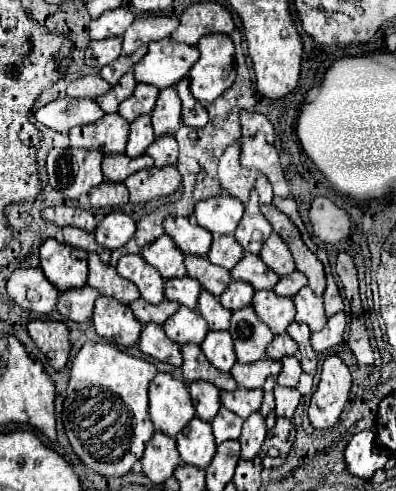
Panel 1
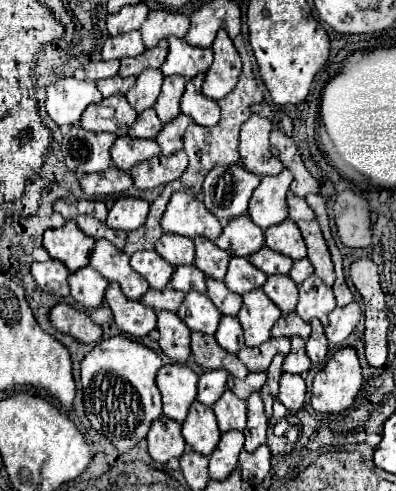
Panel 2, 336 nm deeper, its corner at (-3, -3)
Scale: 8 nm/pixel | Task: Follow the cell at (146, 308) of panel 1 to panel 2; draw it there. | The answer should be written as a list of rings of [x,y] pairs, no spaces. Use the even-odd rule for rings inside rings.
[[[164,288],[164,290],[148,290],[142,298],[140,304],[160,312],[160,310],[168,310],[168,312],[176,312],[180,308],[180,304],[184,302],[186,294],[172,290],[172,288]]]

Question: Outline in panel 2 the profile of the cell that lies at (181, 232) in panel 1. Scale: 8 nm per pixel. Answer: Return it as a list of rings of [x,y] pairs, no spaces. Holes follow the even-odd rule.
[[[176,192],[170,198],[160,224],[164,232],[188,236],[192,240],[204,236],[214,242],[222,232],[222,224],[216,220],[216,216],[212,216],[194,194],[186,192]]]

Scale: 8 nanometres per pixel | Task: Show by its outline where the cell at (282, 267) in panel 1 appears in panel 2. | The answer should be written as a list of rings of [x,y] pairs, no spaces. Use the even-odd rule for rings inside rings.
[[[286,218],[284,222],[268,228],[264,232],[266,236],[266,246],[278,254],[284,254],[292,260],[302,260],[306,258],[306,244],[304,238],[300,236],[300,230],[296,228],[296,224]]]

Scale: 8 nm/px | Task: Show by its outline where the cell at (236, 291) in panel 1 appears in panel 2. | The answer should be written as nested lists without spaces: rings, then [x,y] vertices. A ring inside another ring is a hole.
[[[232,258],[224,284],[228,290],[236,292],[236,294],[246,294],[250,290],[262,288],[262,284],[266,282],[266,274],[260,272],[256,266],[252,266],[248,262],[248,258]]]

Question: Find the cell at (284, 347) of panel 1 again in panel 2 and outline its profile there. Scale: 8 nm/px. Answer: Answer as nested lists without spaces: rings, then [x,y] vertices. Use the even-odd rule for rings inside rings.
[[[296,312],[292,314],[282,314],[280,320],[274,324],[272,328],[272,336],[274,338],[292,338],[292,336],[300,336],[302,340],[308,340],[310,336],[310,324],[300,320],[300,316],[296,316]]]

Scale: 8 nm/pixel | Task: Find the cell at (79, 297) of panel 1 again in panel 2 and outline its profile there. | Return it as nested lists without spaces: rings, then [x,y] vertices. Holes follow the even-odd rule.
[[[90,266],[70,274],[70,296],[84,308],[100,308],[108,282]]]

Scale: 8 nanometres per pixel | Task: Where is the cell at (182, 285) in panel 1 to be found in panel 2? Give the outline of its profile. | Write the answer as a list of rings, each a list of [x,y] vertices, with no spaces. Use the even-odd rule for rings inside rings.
[[[194,264],[176,266],[172,280],[170,280],[170,286],[174,290],[182,290],[182,292],[196,290],[196,292],[204,294],[206,292],[206,276]]]

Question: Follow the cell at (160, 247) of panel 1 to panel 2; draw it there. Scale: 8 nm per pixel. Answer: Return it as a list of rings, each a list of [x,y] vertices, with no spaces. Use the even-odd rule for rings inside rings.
[[[162,234],[154,250],[172,266],[192,264],[194,262],[194,242],[178,234]]]

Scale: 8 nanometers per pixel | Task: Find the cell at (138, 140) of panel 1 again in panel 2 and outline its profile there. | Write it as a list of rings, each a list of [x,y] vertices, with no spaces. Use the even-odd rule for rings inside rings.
[[[150,108],[150,110],[142,112],[142,114],[136,118],[136,122],[132,124],[132,128],[130,128],[128,134],[132,134],[134,138],[140,138],[138,134],[148,134],[148,136],[142,136],[142,138],[156,138],[160,130],[162,130],[162,124],[160,124],[156,112]]]

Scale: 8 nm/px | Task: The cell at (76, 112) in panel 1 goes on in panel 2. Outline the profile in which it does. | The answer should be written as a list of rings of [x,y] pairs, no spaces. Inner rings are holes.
[[[64,78],[48,88],[48,98],[44,102],[48,116],[58,126],[74,126],[80,122],[82,112],[102,100],[94,82],[80,82],[76,78]]]

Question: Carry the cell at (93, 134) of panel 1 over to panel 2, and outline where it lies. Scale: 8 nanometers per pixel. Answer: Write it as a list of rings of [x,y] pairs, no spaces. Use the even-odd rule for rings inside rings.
[[[110,96],[100,104],[92,104],[84,110],[82,128],[90,132],[112,132],[116,136],[126,136],[136,120],[136,110],[128,104],[126,96]]]

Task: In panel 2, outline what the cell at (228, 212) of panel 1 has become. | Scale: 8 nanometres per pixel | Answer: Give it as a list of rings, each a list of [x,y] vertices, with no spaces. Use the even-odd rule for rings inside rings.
[[[240,164],[216,166],[204,178],[204,206],[222,222],[234,220],[248,210],[248,200],[260,178],[246,172]]]

